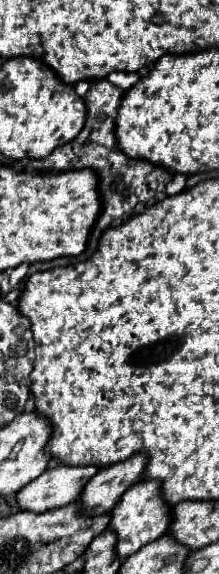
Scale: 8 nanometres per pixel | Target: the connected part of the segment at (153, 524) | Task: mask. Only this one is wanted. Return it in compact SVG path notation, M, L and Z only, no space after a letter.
M141 480L137 484L133 484L125 494L123 500L113 508L113 518L111 518L111 530L117 532L117 554L121 558L131 556L133 552L137 552L141 546L161 538L169 524L171 524L171 506L165 502L163 494L161 494L161 482L157 480Z

